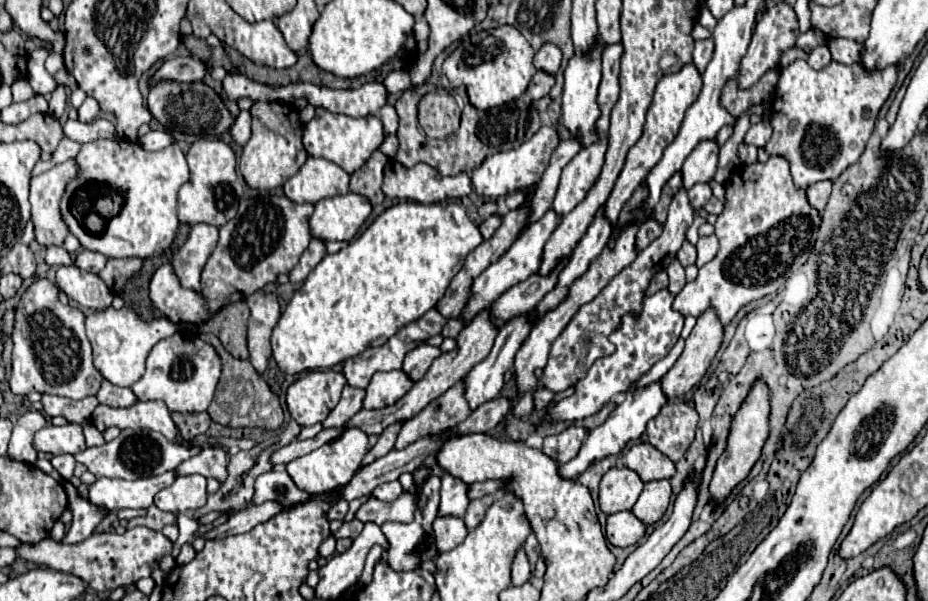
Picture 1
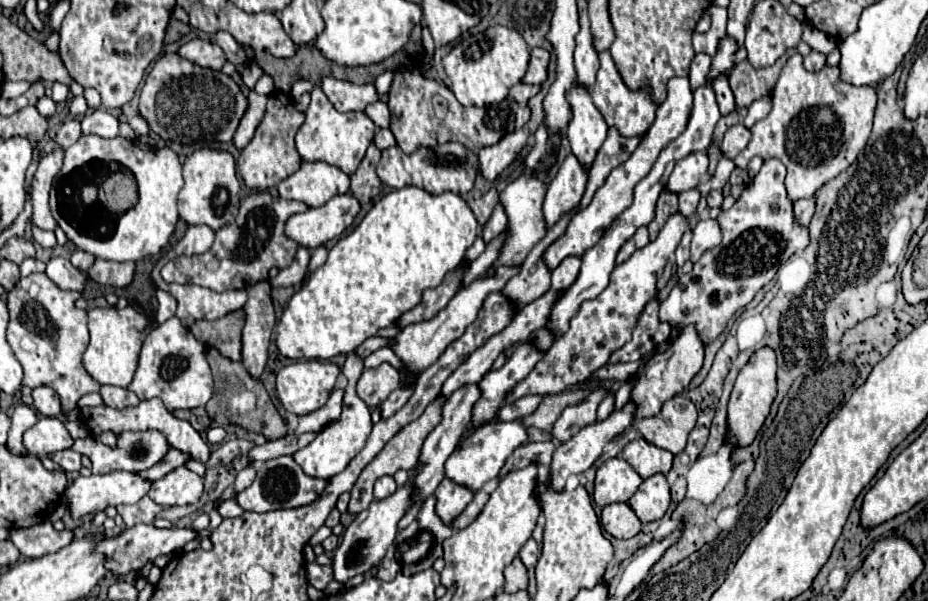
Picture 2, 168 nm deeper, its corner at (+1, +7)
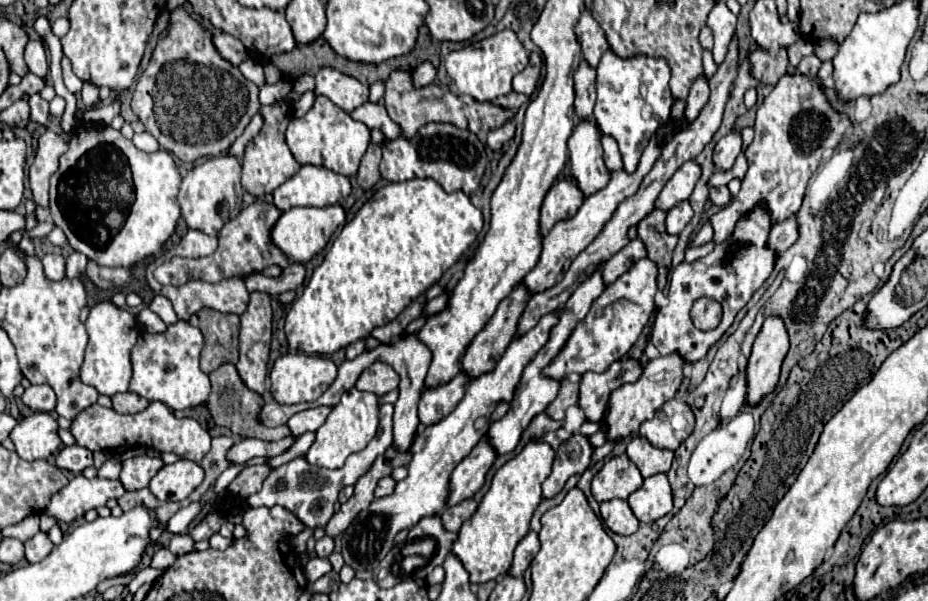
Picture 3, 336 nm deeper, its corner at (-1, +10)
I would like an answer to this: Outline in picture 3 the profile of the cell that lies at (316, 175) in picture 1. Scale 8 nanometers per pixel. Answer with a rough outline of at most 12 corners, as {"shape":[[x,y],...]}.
{"shape":[[323,166],[301,170],[273,192],[285,212],[325,208],[351,192],[347,176]]}

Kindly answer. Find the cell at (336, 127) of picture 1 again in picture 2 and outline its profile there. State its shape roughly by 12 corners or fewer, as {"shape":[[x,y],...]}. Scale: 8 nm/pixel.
{"shape":[[311,91],[295,143],[303,161],[351,175],[375,137],[365,113]]}

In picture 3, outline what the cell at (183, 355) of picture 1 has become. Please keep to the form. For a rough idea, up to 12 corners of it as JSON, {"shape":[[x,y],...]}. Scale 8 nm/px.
{"shape":[[141,330],[129,392],[171,410],[207,400],[203,334]]}

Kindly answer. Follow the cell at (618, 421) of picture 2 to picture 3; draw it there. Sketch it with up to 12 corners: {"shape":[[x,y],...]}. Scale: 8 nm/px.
{"shape":[[573,434],[557,450],[543,498],[563,490],[569,476],[585,472],[593,448]]}

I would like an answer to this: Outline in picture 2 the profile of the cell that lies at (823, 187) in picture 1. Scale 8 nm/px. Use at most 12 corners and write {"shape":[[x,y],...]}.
{"shape":[[815,197],[799,199],[793,211],[801,223],[809,225],[815,213]]}

